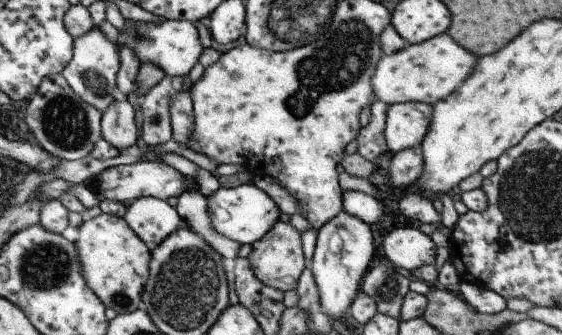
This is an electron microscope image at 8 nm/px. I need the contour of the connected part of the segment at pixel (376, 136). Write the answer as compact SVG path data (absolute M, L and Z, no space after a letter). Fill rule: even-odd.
M382 101L370 103L370 118L367 124L356 133L356 153L368 162L374 161L378 155L388 151L384 141L384 121L386 121L388 105Z

